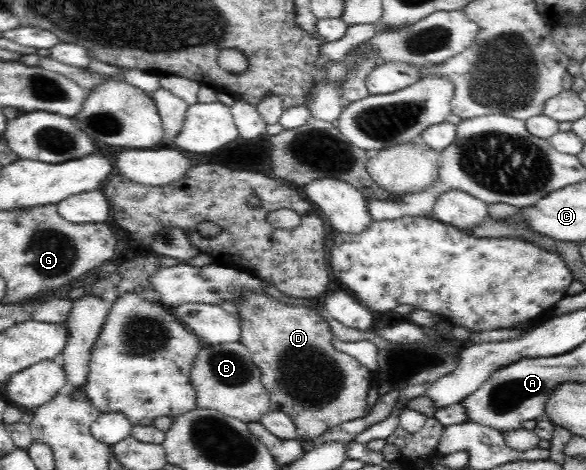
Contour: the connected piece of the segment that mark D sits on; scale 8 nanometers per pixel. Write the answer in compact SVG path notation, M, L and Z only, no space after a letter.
M247 293L242 299L238 298L238 310L241 316L239 321L241 324L241 342L250 350L252 354L252 361L260 368L262 372L262 383L264 384L265 390L270 396L270 405L272 410L281 410L285 414L288 414L293 422L296 424L298 438L301 440L311 440L319 434L323 434L325 430L329 430L331 426L337 426L342 422L361 418L365 416L365 406L367 406L367 393L374 382L374 374L361 362L349 354L338 352L331 345L331 332L327 322L321 316L317 315L315 310L299 307L289 306L281 301L277 301L269 295L263 295L261 293Z

